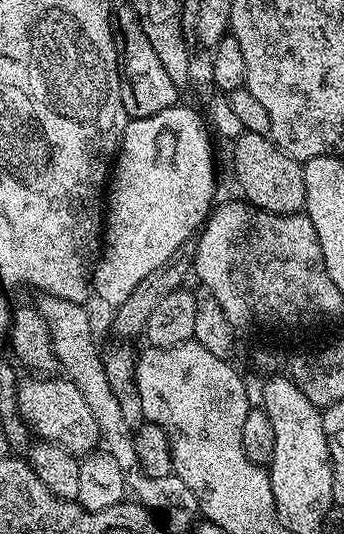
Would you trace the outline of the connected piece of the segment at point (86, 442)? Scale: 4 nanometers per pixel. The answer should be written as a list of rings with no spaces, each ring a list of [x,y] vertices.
[[[65,376],[26,377],[18,384],[18,407],[22,419],[31,431],[41,441],[53,442],[72,455],[85,456],[95,453],[100,446],[98,425],[84,396],[80,396],[80,388],[76,388],[76,384],[72,384]]]

